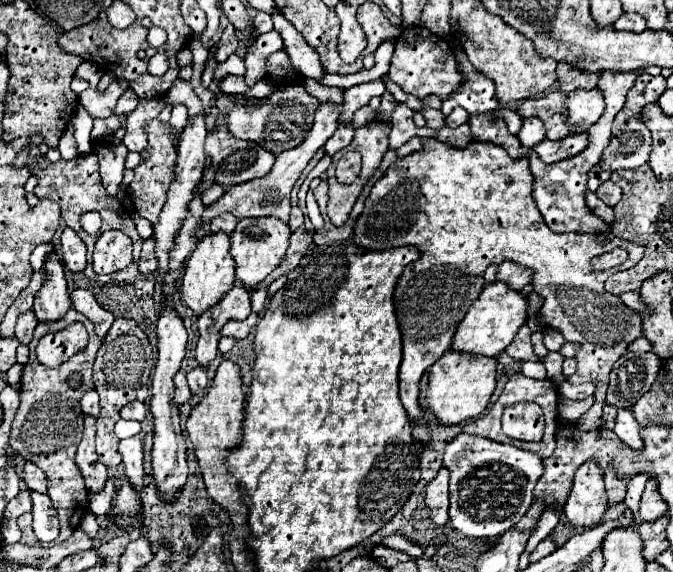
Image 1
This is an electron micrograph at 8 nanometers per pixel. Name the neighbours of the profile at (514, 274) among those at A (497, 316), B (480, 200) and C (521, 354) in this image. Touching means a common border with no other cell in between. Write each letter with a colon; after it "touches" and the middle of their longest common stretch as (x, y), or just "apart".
A: touches (507, 285)
B: touches (519, 265)
C: apart

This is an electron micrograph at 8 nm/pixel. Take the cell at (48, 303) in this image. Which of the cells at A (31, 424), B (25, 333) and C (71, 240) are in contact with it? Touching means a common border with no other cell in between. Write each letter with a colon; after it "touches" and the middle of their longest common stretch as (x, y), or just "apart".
A: touches (55, 319)
B: touches (35, 314)
C: touches (62, 261)

